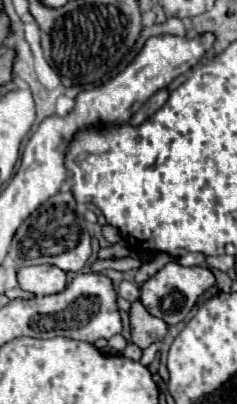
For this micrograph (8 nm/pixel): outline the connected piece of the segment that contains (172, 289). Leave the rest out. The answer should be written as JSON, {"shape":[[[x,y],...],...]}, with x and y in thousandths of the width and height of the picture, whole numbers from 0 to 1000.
{"shape":[[[722,646],[662,681],[646,681],[629,696],[603,700],[595,750],[612,755],[612,765],[637,780],[688,790],[705,804],[738,804],[789,785],[789,775],[814,765],[831,735],[899,705],[907,705],[907,686],[873,661],[772,661],[738,646]]]}

